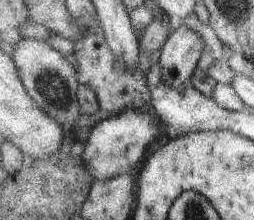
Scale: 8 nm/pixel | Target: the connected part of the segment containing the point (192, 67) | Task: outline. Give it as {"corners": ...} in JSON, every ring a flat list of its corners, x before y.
{"corners":[[176,25,159,59,163,81,181,89,191,83,207,48,203,37,187,25]]}

